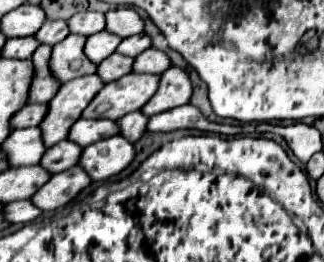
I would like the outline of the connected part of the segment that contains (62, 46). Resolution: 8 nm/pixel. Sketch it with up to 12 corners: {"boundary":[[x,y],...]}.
{"boundary":[[81,34],[53,46],[51,72],[59,82],[97,72]]}

